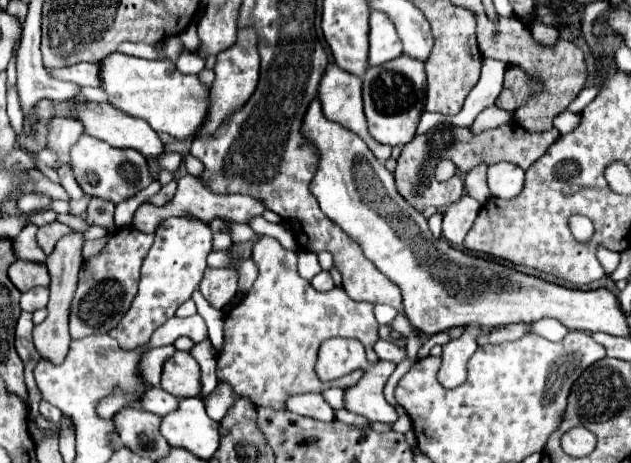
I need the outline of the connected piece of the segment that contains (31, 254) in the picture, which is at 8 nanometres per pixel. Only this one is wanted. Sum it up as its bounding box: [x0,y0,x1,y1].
[16,223,46,263]

